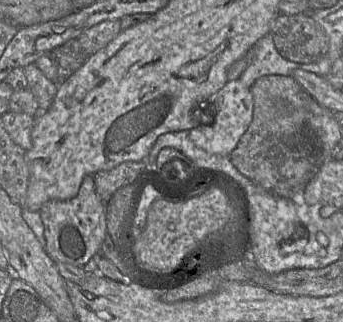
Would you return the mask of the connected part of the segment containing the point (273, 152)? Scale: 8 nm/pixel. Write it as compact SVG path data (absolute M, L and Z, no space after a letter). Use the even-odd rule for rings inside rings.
M264 76L255 81L250 88L253 95L253 117L246 132L240 138L236 148L229 155L232 164L245 177L250 179L254 184L263 188L270 194L280 198L292 198L296 193L303 190L309 181L316 175L319 170L319 149L318 143L314 140L309 130L309 119L312 115L322 115L324 107L318 104L291 76Z

